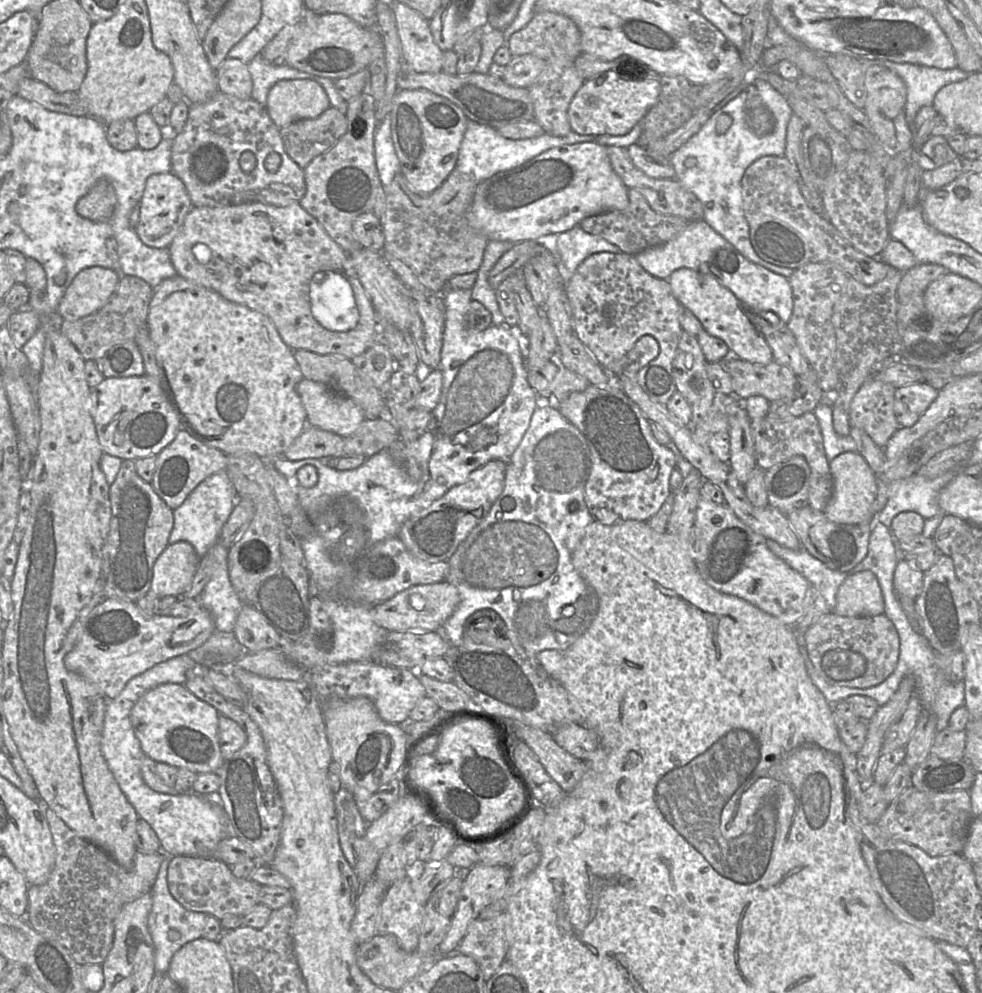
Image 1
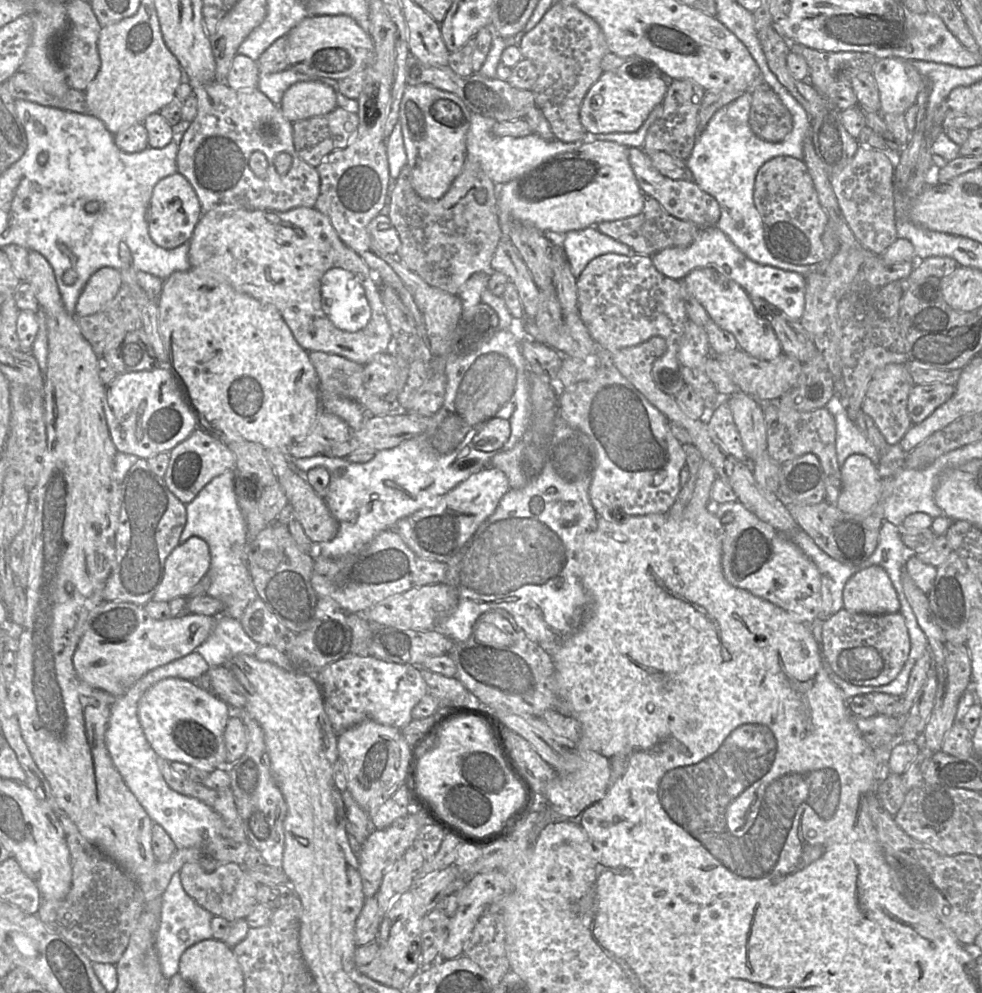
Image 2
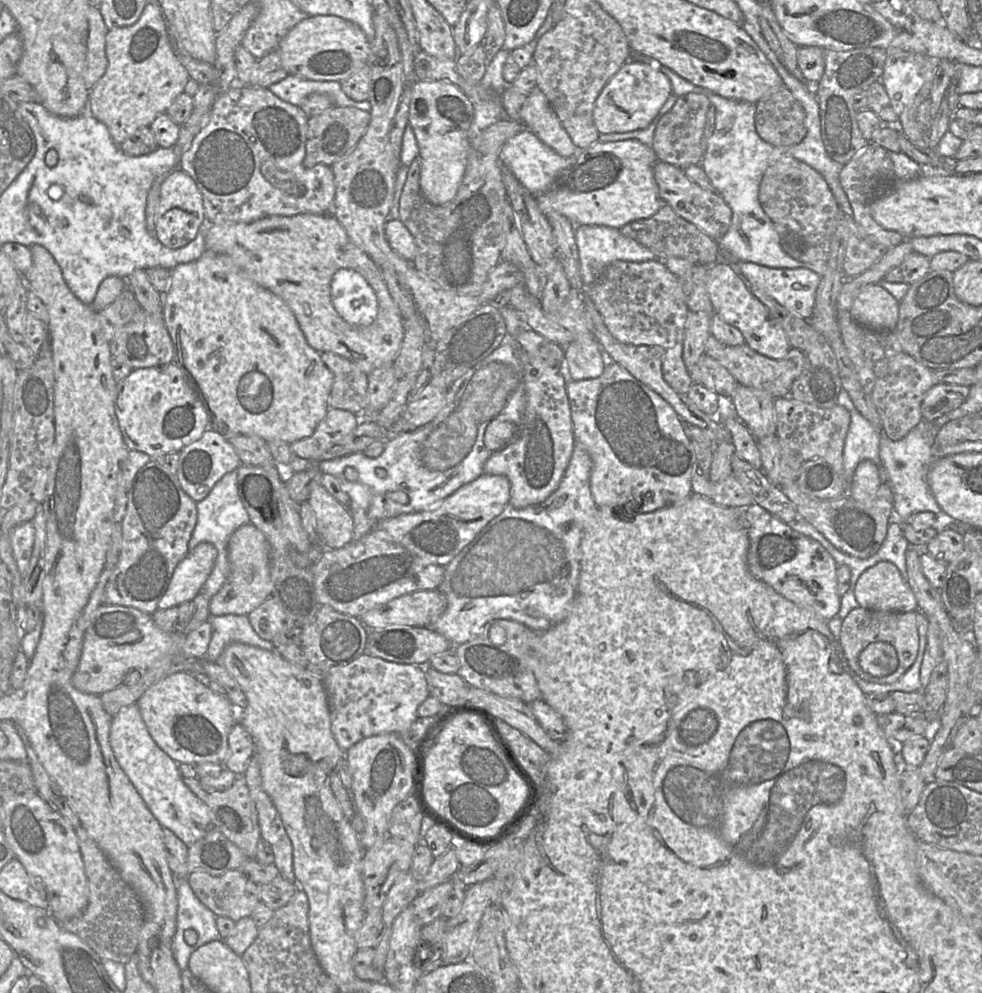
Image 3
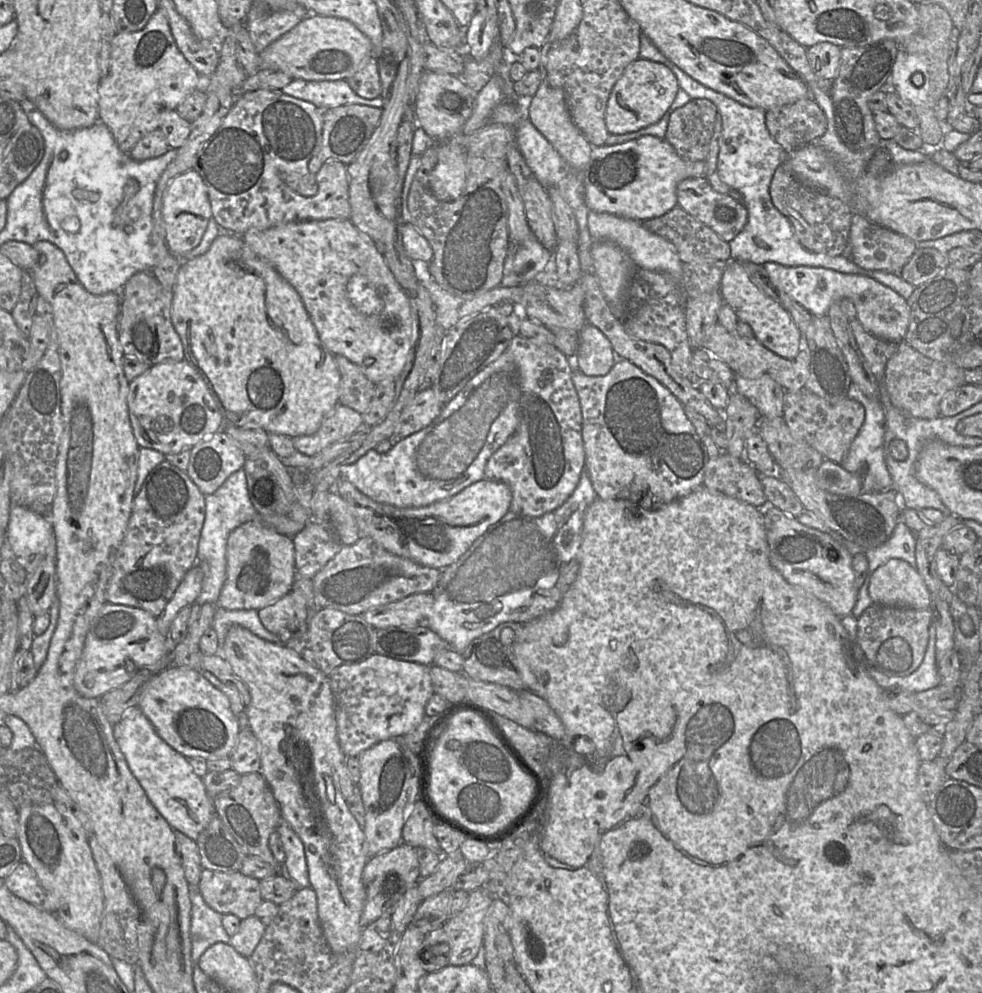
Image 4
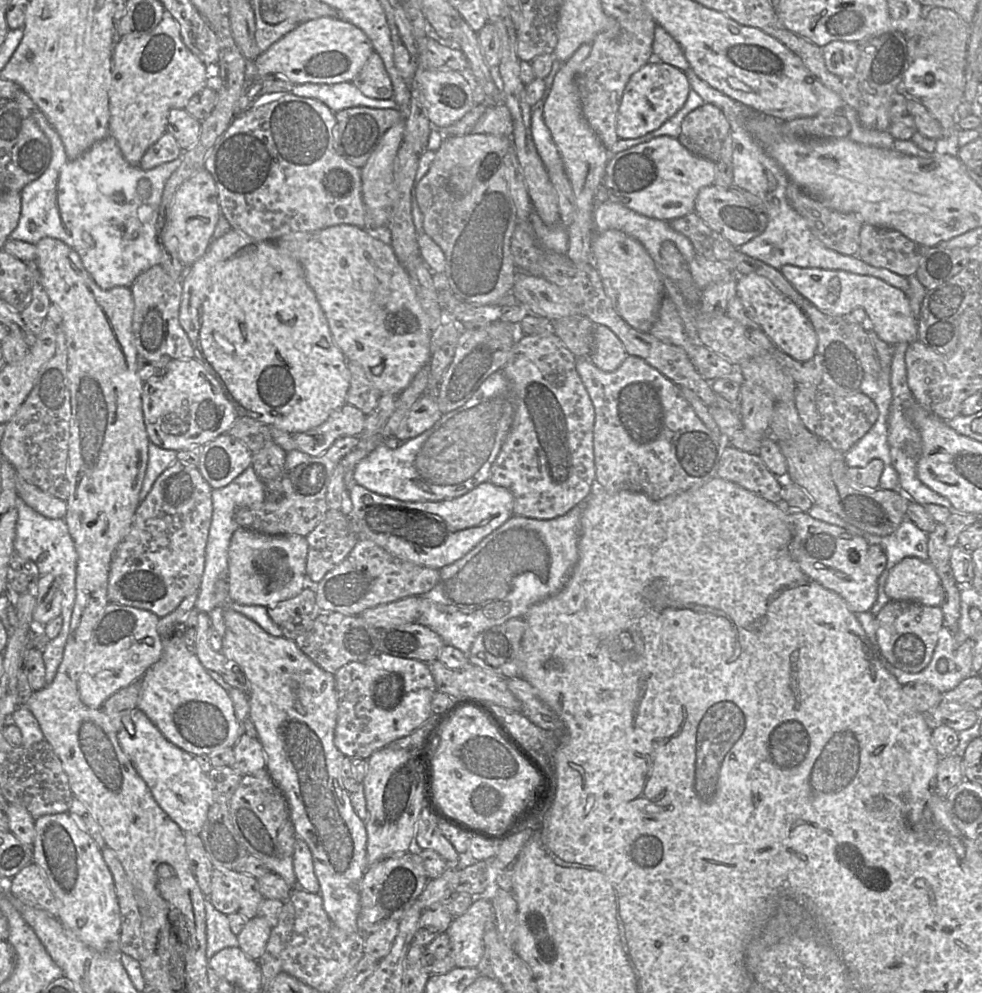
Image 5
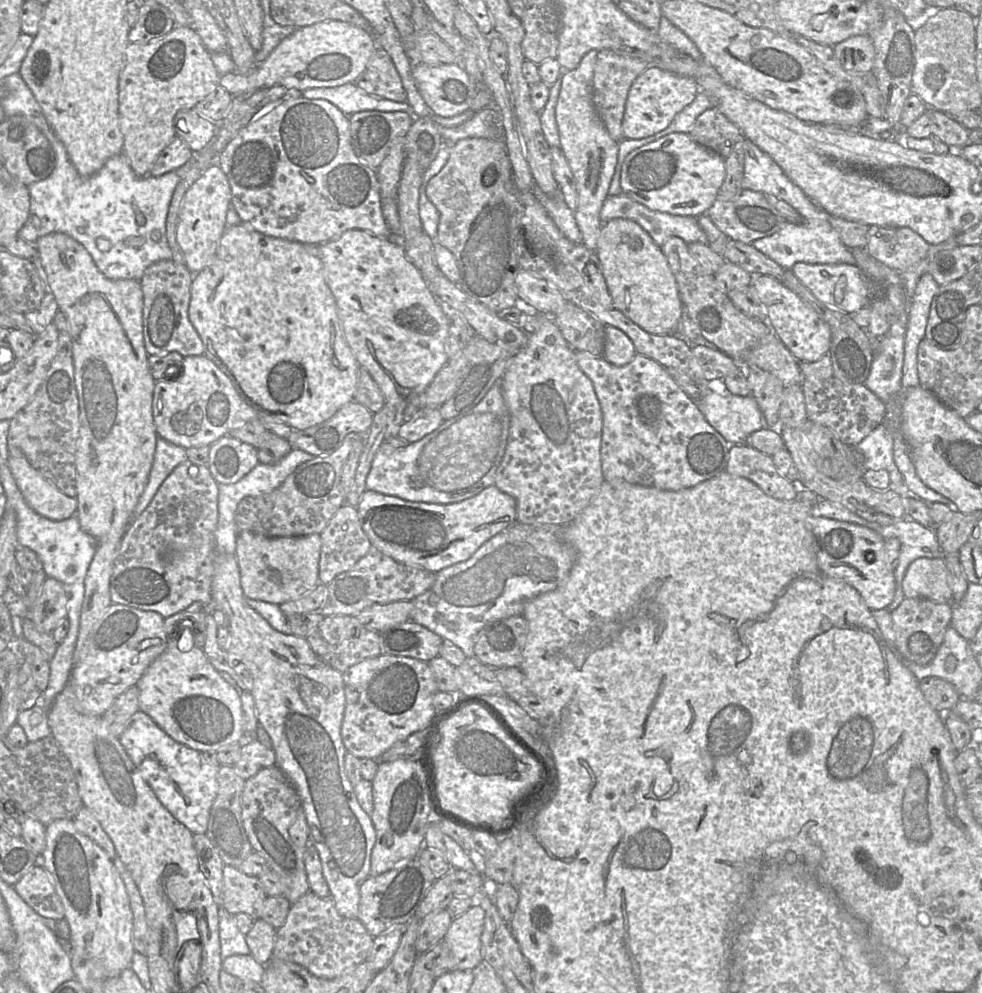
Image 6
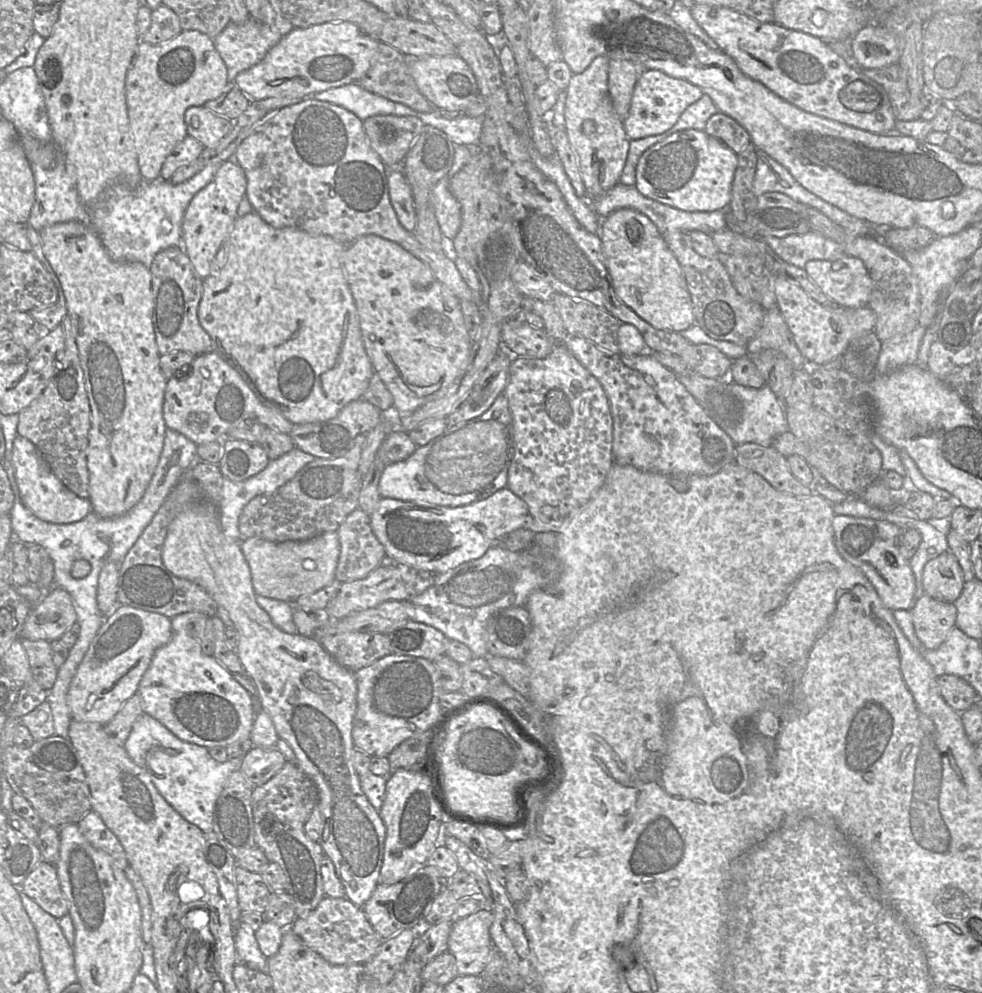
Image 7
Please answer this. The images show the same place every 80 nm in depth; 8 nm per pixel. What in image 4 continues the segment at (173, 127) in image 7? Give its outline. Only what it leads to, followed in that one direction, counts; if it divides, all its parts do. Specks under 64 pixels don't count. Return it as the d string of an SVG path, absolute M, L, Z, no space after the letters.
M162 9L152 15L140 31L116 33L111 40L110 66L99 88L98 117L111 131L119 148L129 154L134 145L146 134L159 129L165 111L174 110L191 92L196 90L200 74L185 59L172 36L168 19Z

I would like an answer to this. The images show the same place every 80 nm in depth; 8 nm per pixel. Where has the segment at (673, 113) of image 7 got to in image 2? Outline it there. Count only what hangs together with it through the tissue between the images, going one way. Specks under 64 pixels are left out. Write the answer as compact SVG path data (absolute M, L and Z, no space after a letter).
M633 62L614 71L603 72L581 104L580 121L587 134L638 130L650 112L662 103L667 92L668 83L660 76L648 75L651 71L646 64Z

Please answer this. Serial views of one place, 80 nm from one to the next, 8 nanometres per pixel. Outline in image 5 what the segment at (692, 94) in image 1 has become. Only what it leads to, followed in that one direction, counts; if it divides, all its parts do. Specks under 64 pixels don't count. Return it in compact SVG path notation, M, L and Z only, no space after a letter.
M704 103L685 116L677 138L692 154L716 162L730 129L720 109L712 103Z

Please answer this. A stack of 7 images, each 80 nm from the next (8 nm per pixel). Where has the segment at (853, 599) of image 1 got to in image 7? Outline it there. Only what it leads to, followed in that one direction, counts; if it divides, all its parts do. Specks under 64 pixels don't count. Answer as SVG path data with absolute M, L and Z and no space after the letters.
M951 551L928 561L921 579L921 593L930 597L954 603L965 585L964 573Z

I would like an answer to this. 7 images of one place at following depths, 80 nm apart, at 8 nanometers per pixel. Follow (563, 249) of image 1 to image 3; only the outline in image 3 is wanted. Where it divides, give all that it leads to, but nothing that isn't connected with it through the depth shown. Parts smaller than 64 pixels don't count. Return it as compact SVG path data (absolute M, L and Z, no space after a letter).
M580 225L576 227L575 240L579 252L580 276L584 284L584 287L592 284L600 275L602 270L608 264L610 264L615 260L634 261L634 262L642 262L649 260L662 260L662 261L664 260L664 259L657 259L654 252L652 252L647 247L639 244L634 239L624 236L620 232L619 228L616 227L601 226L601 225Z

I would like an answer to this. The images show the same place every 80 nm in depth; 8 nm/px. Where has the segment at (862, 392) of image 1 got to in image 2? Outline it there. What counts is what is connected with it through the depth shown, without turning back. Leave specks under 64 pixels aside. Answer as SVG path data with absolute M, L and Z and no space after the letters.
M890 363L873 373L863 399L862 410L874 420L888 445L899 443L913 425L908 415L907 405L914 385L906 363Z

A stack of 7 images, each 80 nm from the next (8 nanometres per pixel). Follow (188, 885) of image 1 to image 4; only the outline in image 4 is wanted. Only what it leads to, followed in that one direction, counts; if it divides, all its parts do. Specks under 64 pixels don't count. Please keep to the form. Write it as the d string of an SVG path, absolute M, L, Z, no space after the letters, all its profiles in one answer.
M203 869L198 890L206 904L214 911L223 915L234 915L241 920L254 916L256 908L262 901L260 881L246 876L240 871L223 873Z

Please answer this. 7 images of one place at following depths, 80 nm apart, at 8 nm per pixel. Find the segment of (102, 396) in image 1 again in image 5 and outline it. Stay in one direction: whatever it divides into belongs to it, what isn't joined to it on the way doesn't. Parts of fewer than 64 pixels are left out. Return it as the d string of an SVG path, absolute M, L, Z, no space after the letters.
M197 358L172 359L164 369L163 375L155 375L143 385L142 409L150 443L178 452L227 434L240 417L204 362Z

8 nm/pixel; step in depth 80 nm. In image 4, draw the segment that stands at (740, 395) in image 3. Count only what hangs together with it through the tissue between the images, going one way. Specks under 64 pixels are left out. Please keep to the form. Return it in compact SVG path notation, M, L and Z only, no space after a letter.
M767 374L755 379L736 376L733 381L733 393L747 398L758 409L761 419L783 415L786 391Z

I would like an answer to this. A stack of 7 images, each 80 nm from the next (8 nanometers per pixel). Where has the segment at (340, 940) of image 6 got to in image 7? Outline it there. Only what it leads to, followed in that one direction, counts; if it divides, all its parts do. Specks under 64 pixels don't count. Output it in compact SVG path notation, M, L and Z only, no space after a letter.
M325 897L306 917L296 917L289 928L311 950L332 965L365 964L377 952L381 939L367 920L362 907L346 898Z

